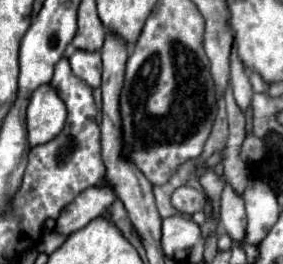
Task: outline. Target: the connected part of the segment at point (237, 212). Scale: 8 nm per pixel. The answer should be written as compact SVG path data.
M228 185L224 187L220 200L220 221L224 231L232 237L232 241L244 245L246 243L246 213L244 201Z

